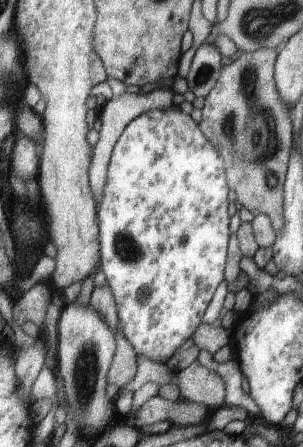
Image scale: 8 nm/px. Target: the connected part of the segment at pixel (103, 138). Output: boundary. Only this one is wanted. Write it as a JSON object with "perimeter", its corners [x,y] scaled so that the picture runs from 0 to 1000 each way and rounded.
{"perimeter":[[[561,190],[535,192],[492,206],[488,210],[413,206],[399,213],[373,213],[366,221],[350,226],[350,233],[327,244],[323,262],[337,271],[337,286],[330,286],[330,318],[314,331],[314,353],[304,360],[300,403],[307,427],[320,450],[337,447],[343,438],[343,416],[350,416],[350,389],[356,389],[356,369],[370,349],[376,324],[396,298],[409,295],[409,286],[436,273],[452,260],[495,246],[528,246],[528,242],[561,242],[571,237],[568,219],[574,206]]]}

